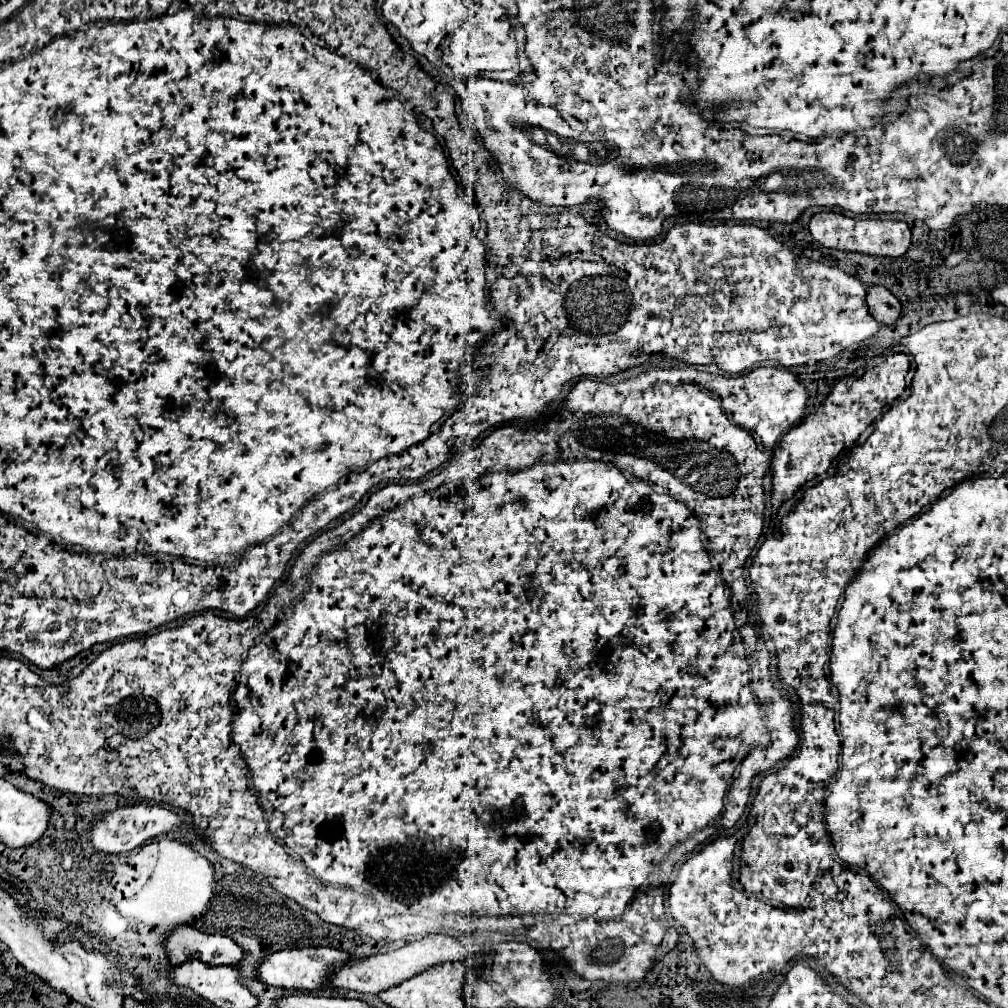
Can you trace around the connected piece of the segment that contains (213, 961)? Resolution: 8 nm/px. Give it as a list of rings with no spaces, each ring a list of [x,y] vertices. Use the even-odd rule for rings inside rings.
[[[177,926],[163,942],[165,954],[171,966],[183,964],[187,960],[201,960],[209,966],[237,964],[243,950],[225,936],[203,934],[191,926]]]

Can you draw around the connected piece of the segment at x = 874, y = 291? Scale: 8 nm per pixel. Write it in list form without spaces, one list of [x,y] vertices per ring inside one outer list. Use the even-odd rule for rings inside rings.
[[[869,286],[867,288],[869,298],[869,310],[873,312],[873,318],[881,324],[893,326],[901,316],[901,302],[883,286]]]

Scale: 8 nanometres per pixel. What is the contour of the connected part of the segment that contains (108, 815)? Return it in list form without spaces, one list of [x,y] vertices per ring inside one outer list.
[[[143,804],[125,806],[125,808],[117,808],[117,810],[99,814],[95,818],[95,822],[89,828],[89,844],[101,854],[123,854],[155,838],[157,834],[177,830],[181,822],[183,822],[183,814],[171,812],[161,806],[143,806]]]

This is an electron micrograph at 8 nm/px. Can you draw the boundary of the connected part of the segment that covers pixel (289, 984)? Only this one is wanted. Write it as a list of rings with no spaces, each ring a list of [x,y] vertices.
[[[295,948],[295,950],[279,950],[261,960],[257,966],[257,980],[269,986],[277,986],[283,990],[319,990],[327,984],[329,974],[343,962],[353,960],[347,952],[335,948]]]

